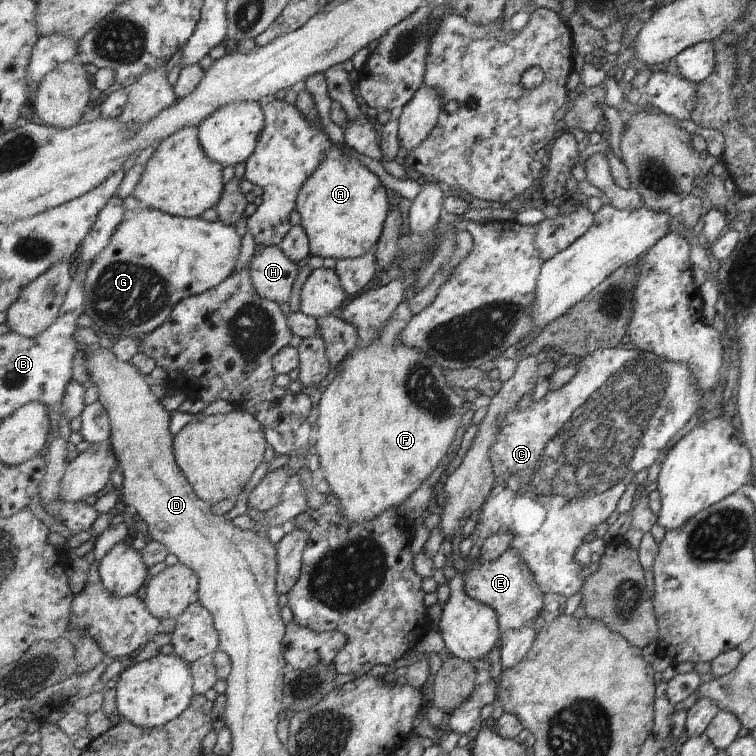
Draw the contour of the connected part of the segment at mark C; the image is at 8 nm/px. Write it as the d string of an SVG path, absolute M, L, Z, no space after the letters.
M636 346L633 349L625 349L617 347L615 349L596 350L593 354L586 356L579 364L579 370L563 388L557 391L549 391L536 403L519 410L517 407L513 409L505 417L504 427L500 432L498 441L492 446L490 451L491 460L494 466L496 483L493 492L489 494L487 500L479 513L479 520L472 534L473 542L479 540L479 546L497 531L509 531L513 533L512 547L518 550L518 553L529 564L533 574L536 576L537 582L540 584L544 593L562 594L569 598L572 594L581 591L586 578L591 574L592 568L586 564L579 564L575 560L576 550L587 540L589 534L593 534L597 530L599 524L603 524L605 520L609 520L609 516L617 510L617 504L627 488L627 484L635 478L635 474L643 468L649 468L657 460L657 456L661 454L663 448L667 448L667 444L675 438L675 434L681 432L685 422L689 420L689 416L693 416L697 408L697 390L695 390L695 379L690 368L681 361L672 361L665 357L659 356L657 353L641 350Z

